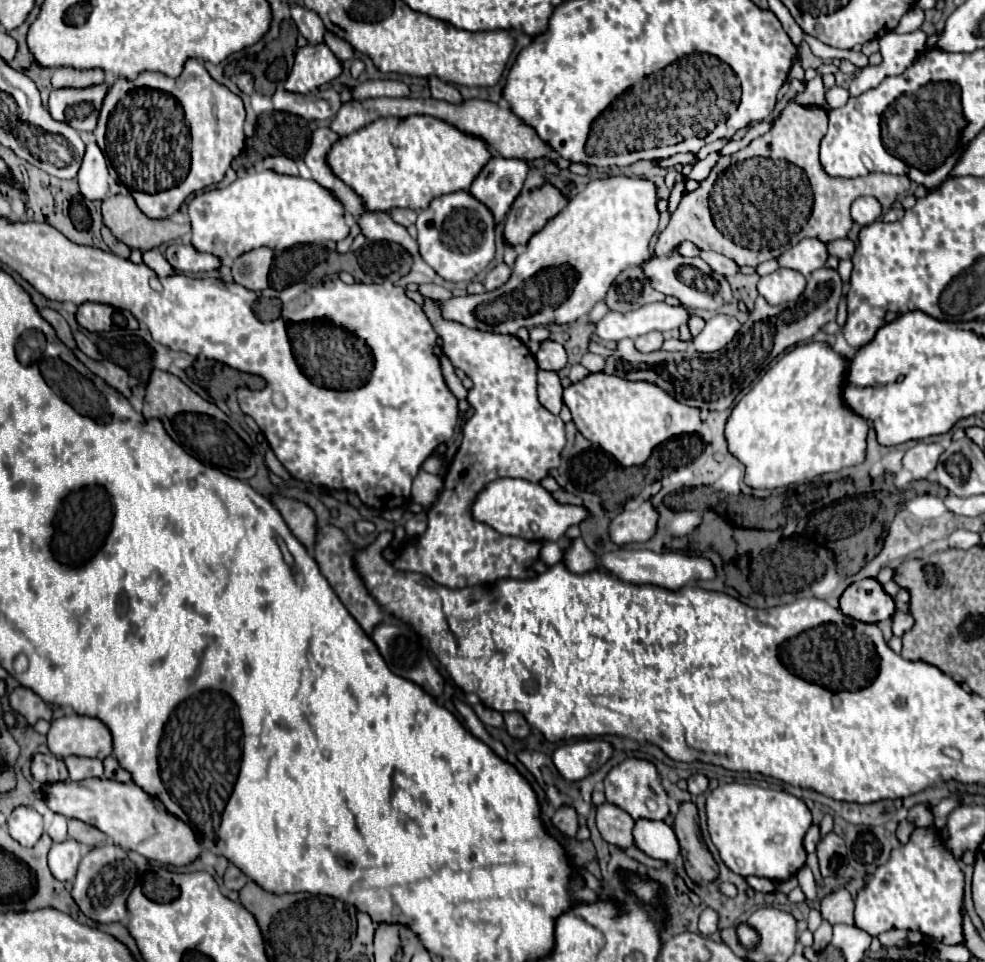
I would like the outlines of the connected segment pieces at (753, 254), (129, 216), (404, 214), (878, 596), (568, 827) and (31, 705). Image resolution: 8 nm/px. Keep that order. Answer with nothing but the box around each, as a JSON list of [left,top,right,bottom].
[[656,169,776,267],[102,195,190,251],[388,207,418,227],[840,578,894,623],[552,807,578,837],[12,689,52,727]]

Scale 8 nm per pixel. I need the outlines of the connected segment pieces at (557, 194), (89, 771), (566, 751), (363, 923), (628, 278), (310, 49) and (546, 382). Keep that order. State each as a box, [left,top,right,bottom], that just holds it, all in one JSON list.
[[504,185,568,247],[64,757,104,781],[554,739,614,781],[358,913,374,945],[606,267,664,313],[284,43,342,93],[538,370,562,415]]

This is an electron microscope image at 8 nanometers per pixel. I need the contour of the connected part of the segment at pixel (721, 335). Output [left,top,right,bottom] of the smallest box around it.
[694,315,740,353]

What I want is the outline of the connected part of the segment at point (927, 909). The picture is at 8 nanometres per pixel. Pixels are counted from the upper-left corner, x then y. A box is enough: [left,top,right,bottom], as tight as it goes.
[854,829,964,945]

